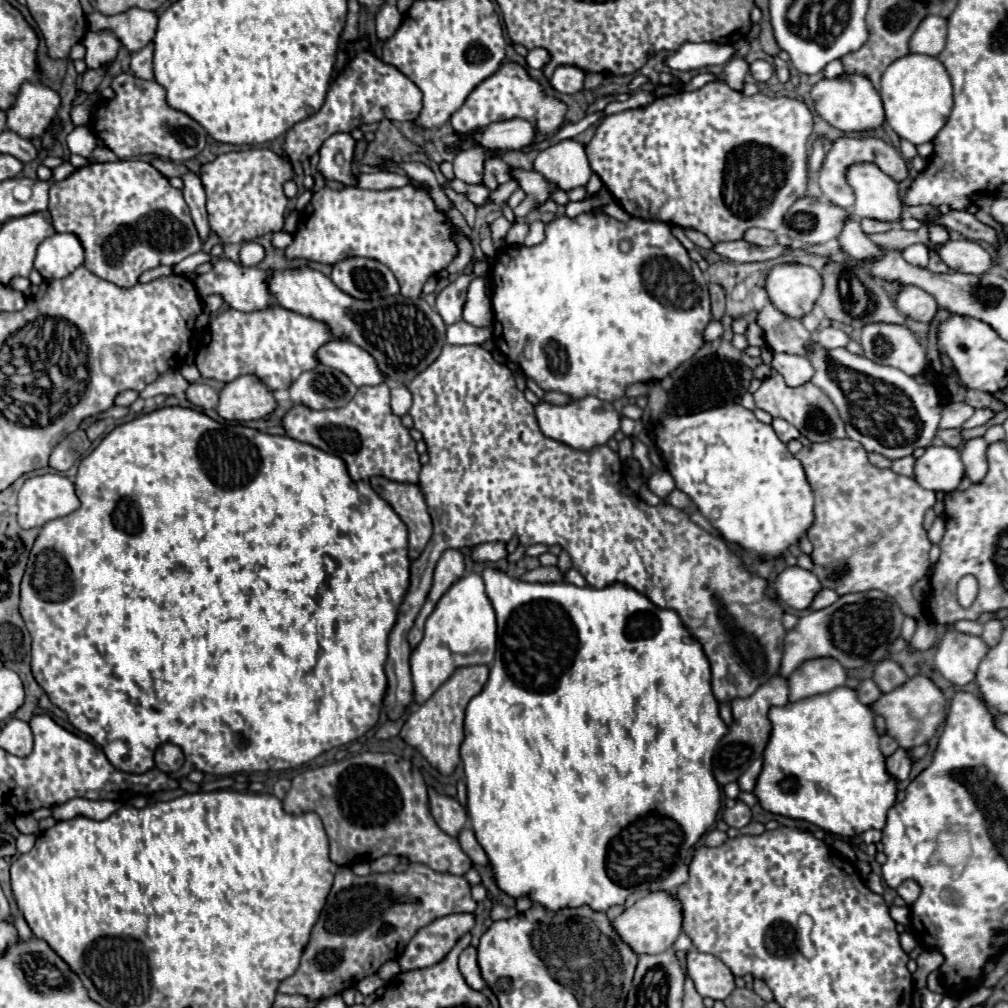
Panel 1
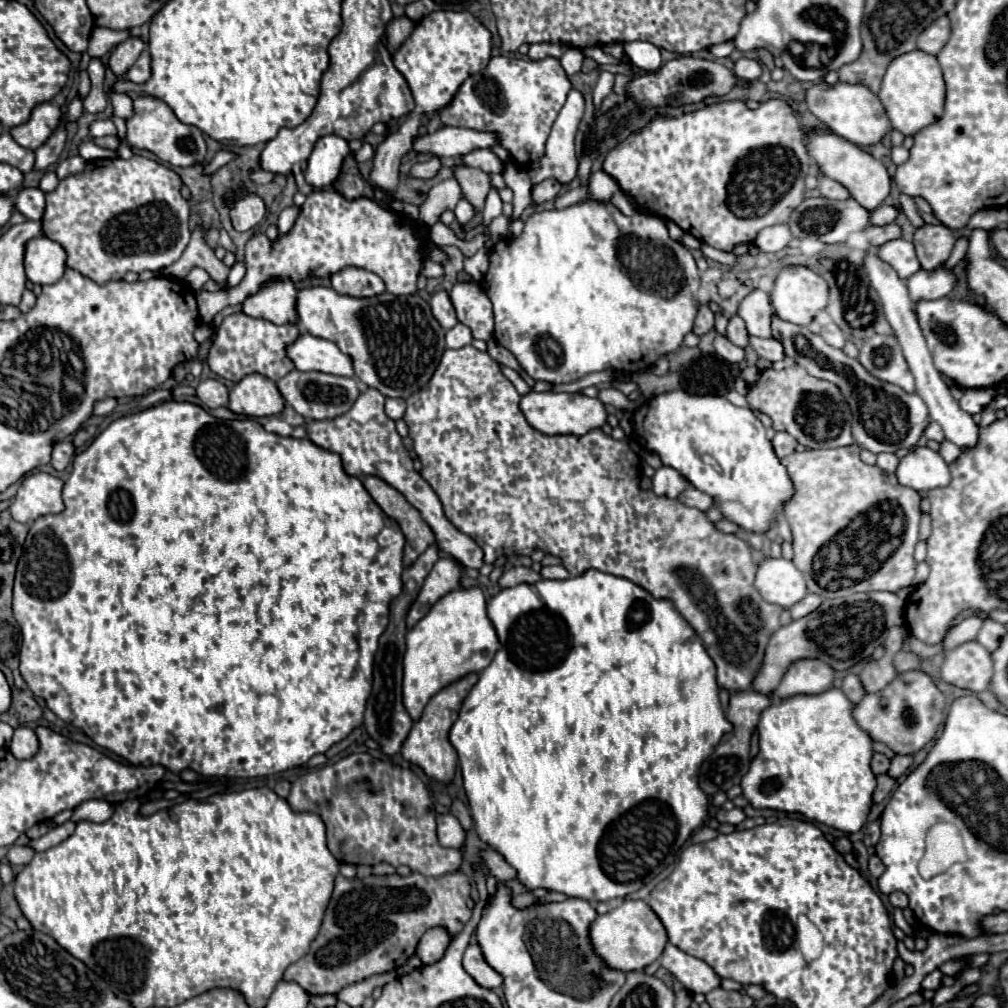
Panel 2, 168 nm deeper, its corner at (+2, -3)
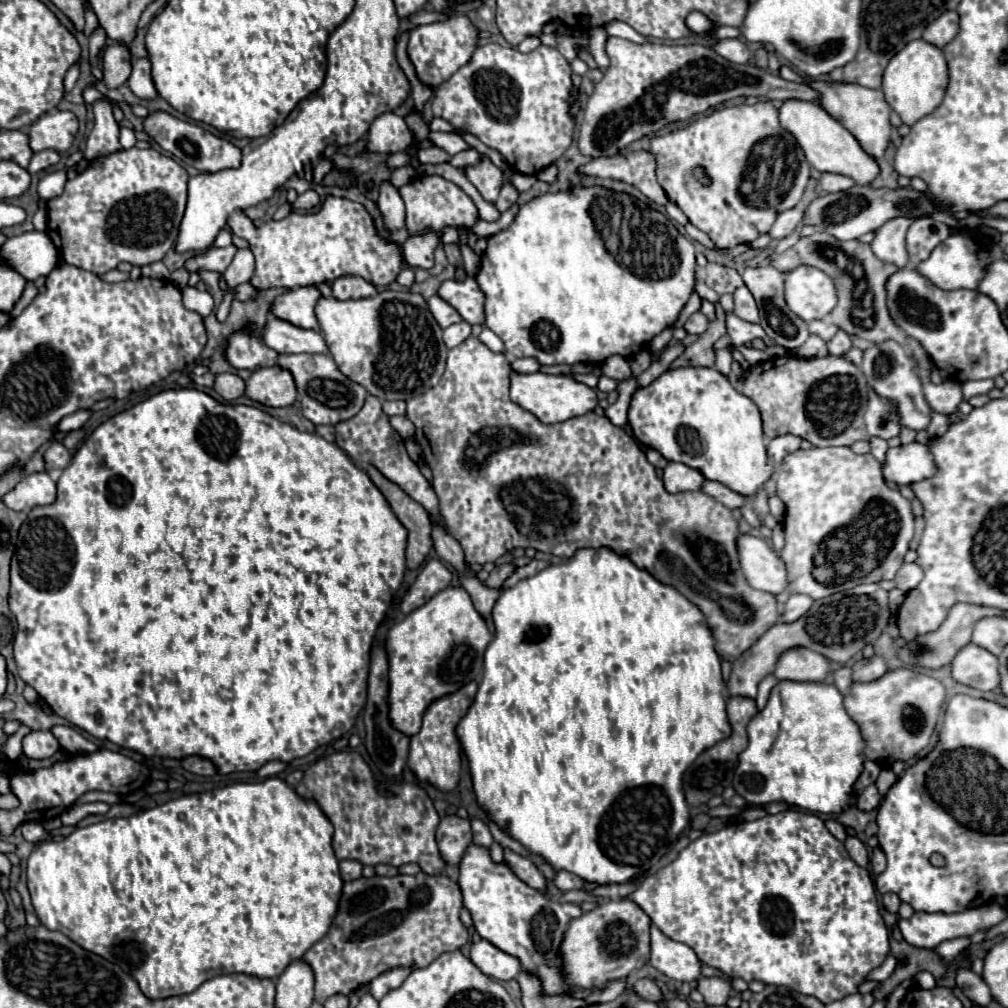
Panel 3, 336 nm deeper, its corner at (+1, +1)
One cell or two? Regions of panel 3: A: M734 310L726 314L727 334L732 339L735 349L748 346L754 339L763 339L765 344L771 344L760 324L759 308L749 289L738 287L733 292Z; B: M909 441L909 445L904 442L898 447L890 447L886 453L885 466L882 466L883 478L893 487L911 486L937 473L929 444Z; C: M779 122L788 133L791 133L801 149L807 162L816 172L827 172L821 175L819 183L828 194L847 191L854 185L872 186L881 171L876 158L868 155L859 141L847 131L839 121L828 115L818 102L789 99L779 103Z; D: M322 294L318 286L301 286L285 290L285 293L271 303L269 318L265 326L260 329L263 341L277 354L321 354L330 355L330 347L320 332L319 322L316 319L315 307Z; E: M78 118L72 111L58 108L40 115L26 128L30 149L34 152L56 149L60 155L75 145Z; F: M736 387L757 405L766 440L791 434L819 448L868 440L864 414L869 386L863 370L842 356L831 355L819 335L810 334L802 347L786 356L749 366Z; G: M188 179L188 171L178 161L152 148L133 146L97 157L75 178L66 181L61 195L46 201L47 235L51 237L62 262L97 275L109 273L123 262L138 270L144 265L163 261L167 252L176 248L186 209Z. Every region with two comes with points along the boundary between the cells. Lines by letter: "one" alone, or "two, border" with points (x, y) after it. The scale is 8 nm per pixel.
A: two, border (732, 313), (744, 320), (759, 324)
B: one
C: two, border (827, 173), (844, 174), (856, 183)
D: two, border (271, 318), (280, 318), (296, 326), (319, 330)
E: one
F: two, border (791, 354), (802, 358), (830, 355)
G: one

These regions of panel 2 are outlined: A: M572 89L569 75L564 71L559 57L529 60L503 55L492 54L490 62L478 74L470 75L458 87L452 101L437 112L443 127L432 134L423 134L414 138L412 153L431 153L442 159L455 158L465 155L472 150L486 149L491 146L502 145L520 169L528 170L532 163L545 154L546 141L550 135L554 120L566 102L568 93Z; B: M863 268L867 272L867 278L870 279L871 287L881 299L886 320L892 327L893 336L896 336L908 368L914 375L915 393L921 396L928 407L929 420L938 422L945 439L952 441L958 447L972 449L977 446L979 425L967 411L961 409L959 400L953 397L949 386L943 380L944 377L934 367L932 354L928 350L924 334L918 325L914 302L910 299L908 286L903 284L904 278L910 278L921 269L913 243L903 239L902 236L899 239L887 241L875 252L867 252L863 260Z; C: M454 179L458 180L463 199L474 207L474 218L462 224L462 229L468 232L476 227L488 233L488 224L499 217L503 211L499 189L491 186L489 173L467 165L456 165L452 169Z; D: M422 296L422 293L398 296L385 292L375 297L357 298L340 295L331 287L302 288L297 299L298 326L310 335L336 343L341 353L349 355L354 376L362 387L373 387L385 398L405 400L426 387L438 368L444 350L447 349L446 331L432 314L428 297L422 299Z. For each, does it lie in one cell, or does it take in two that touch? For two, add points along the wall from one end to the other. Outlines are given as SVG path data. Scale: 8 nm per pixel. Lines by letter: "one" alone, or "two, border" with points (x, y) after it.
A: two, border (444, 126), (451, 125), (491, 131), (497, 137), (498, 142)
B: two, border (875, 252), (888, 265), (902, 280)
C: two, border (491, 186), (485, 194), (480, 213), (482, 215), (481, 227)
D: one

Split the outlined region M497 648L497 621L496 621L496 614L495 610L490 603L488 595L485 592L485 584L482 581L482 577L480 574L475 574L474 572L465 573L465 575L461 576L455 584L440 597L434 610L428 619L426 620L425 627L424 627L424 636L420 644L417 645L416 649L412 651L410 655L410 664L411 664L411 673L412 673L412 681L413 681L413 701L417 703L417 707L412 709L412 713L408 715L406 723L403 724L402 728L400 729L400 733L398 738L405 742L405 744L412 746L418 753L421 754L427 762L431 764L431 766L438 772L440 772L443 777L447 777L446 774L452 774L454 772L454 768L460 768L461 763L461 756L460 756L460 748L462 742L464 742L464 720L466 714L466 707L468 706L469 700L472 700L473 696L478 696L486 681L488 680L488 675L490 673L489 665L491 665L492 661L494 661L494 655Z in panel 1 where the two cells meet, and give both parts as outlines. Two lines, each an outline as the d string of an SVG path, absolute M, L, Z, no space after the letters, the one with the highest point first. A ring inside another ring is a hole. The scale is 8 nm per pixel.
M465 573L440 597L426 620L424 636L410 655L413 701L422 704L458 668L491 665L497 648L495 610L485 592L480 574Z
M473 665L458 668L432 696L412 709L406 723L400 729L398 738L412 746L443 777L452 774L454 768L460 768L460 748L464 742L464 720L466 707L473 696L478 696L490 673L489 665Z

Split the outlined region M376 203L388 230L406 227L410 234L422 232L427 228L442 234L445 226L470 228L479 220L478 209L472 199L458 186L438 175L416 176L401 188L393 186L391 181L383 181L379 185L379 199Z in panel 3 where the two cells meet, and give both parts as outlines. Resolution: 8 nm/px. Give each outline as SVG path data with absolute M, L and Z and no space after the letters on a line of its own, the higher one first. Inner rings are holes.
M438 175L416 176L410 183L399 188L406 210L406 228L412 233L419 233L427 228L439 234L445 226L470 228L478 222L478 209L472 199L458 186Z
M383 181L379 185L379 199L376 201L385 226L388 230L399 230L406 227L406 210L399 194L399 188L391 181Z

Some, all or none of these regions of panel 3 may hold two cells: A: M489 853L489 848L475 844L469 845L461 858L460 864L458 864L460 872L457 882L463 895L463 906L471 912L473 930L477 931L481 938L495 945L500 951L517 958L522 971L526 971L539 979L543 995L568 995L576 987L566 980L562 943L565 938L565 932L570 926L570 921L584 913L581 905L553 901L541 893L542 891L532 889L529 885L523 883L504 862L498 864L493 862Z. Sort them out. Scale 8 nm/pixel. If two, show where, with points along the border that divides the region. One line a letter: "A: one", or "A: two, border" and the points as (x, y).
A: one

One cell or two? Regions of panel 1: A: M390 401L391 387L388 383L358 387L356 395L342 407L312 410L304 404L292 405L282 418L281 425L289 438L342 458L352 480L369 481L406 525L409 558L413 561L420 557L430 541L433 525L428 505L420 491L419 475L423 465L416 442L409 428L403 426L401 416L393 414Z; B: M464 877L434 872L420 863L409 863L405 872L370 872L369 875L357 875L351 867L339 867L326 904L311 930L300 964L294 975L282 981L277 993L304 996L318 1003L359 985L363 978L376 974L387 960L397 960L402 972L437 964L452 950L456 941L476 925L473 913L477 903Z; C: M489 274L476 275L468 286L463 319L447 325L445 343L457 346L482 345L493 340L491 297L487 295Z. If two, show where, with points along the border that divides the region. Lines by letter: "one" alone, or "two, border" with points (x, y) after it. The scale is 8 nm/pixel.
A: two, border (369, 481), (374, 475), (381, 475), (394, 481), (418, 484)
B: two, border (472, 913), (449, 913), (424, 925), (405, 945), (397, 959)
C: two, border (462, 319), (476, 326), (491, 325)

